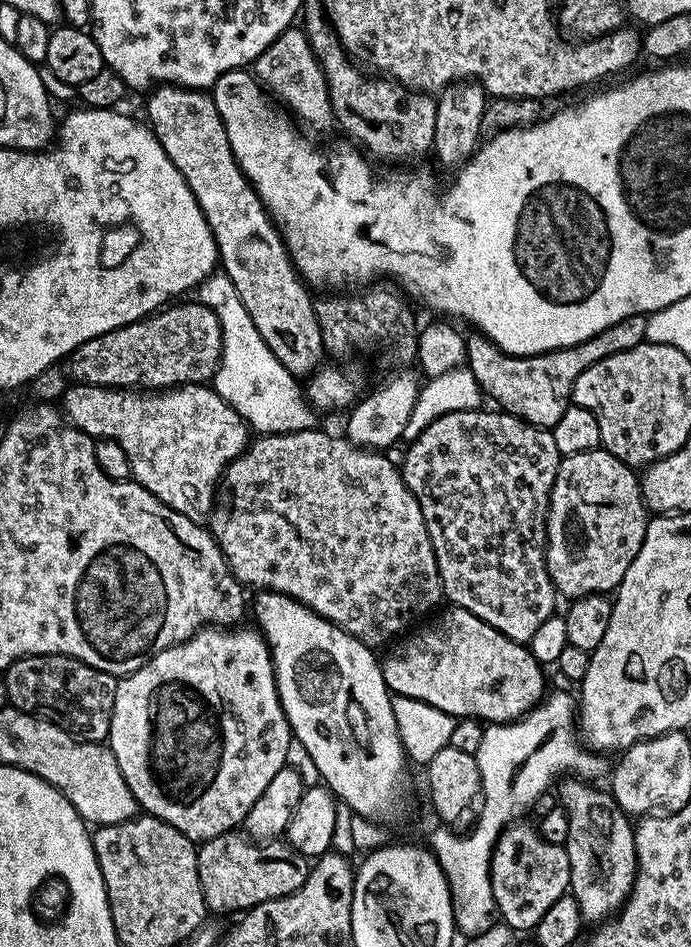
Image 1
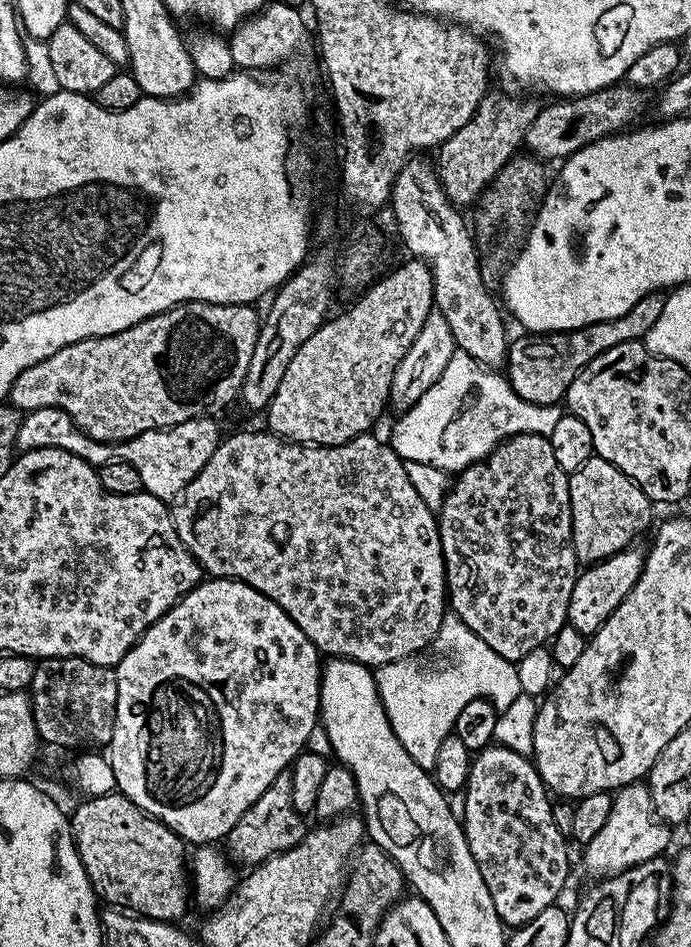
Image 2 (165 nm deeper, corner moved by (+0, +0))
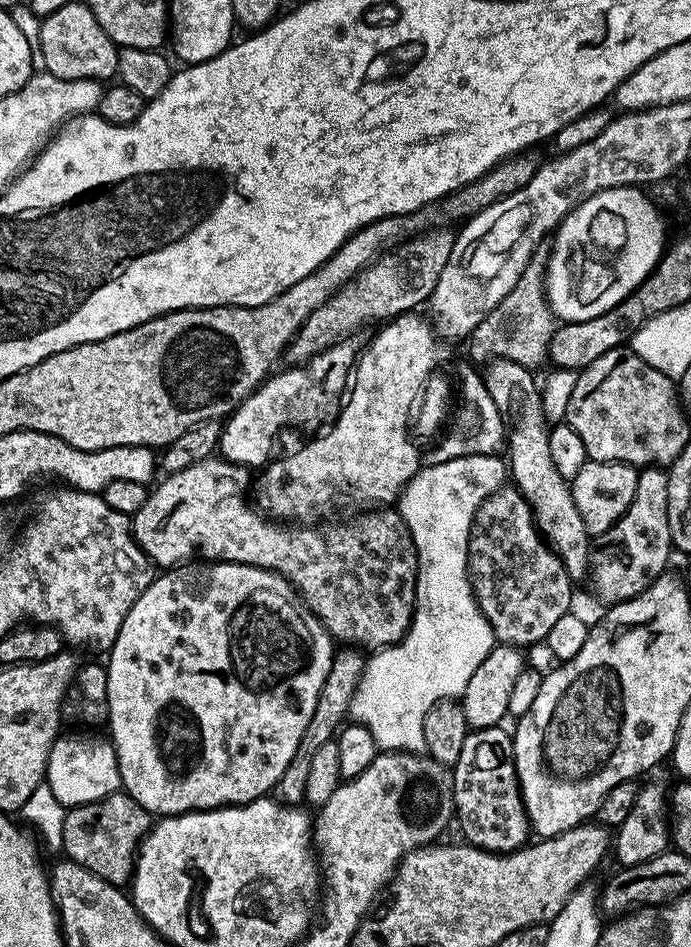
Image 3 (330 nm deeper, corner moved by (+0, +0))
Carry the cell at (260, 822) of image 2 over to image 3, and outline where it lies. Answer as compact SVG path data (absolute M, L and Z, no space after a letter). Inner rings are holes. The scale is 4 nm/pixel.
M340 651L333 655L330 674L326 674L326 682L322 682L322 690L318 694L318 706L314 706L314 718L310 718L310 726L306 726L306 734L302 734L302 742L298 742L298 750L294 750L290 766L286 766L282 778L278 778L276 783L275 795L285 804L300 806L305 803L304 791L310 775L310 758L317 756L320 747L326 746L326 742L333 740L345 721L349 719L350 704L354 702L366 660L359 651Z

